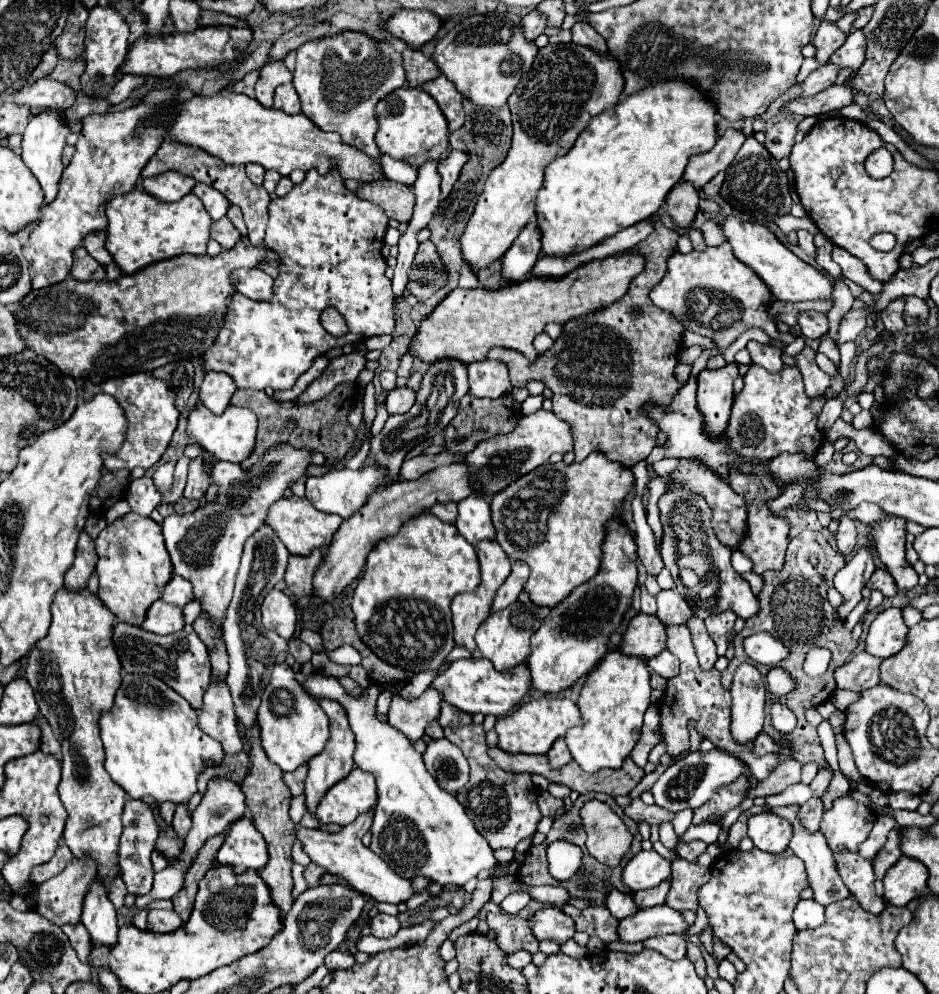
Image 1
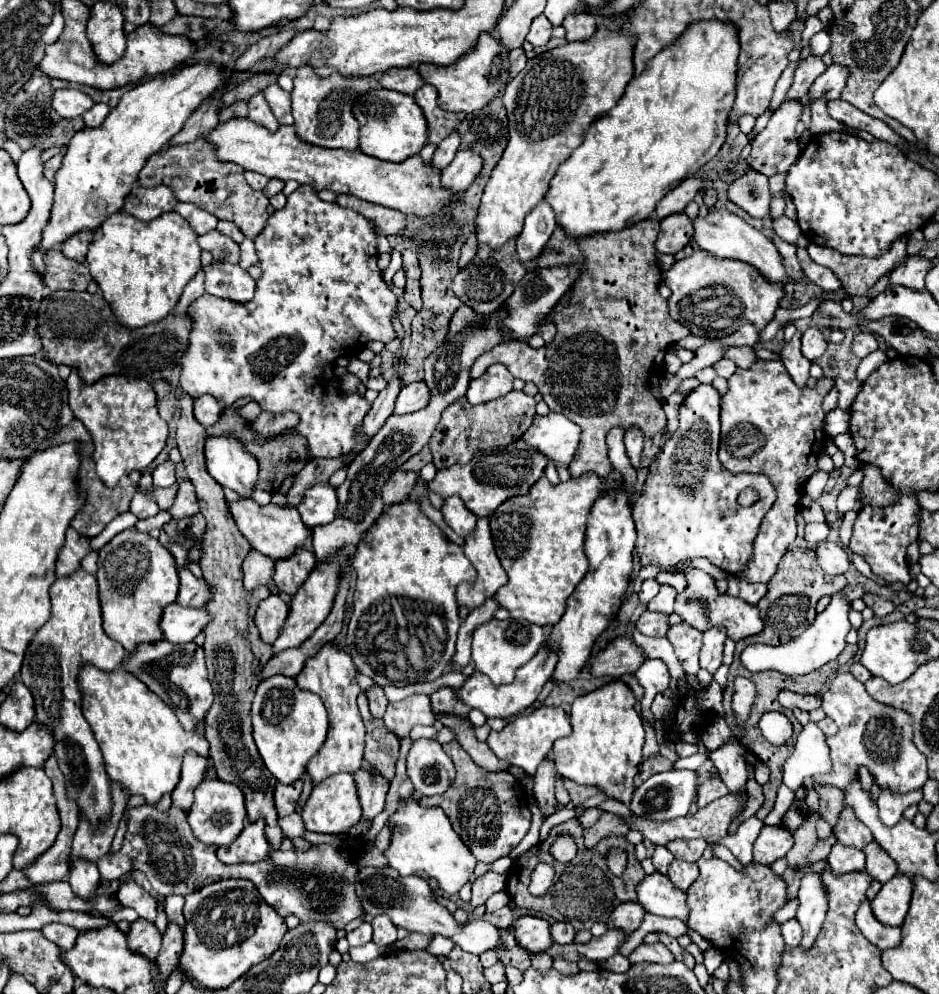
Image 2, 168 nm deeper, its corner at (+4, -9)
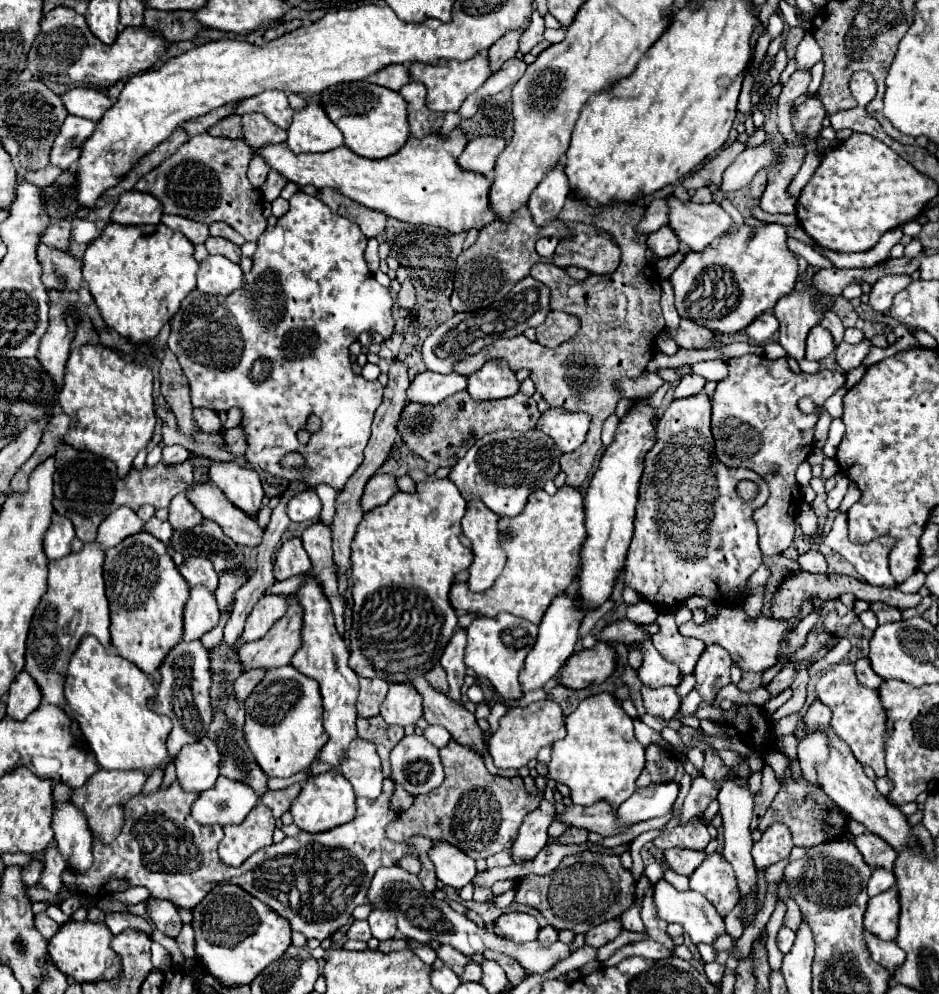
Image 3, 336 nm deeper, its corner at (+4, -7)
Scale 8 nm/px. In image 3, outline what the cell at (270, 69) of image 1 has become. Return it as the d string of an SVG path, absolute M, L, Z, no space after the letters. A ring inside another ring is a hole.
M246 114L246 116L242 116L242 138L252 150L260 150L266 144L284 142L286 130L276 128L266 116Z

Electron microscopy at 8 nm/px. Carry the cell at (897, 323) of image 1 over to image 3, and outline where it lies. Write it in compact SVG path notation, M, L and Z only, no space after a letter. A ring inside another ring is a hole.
M864 340L864 342L856 344L856 346L846 344L846 342L842 342L838 346L838 350L836 350L836 362L844 370L844 374L848 374L850 370L854 370L854 368L858 368L862 364L862 360L868 354L870 346L872 346L870 340Z

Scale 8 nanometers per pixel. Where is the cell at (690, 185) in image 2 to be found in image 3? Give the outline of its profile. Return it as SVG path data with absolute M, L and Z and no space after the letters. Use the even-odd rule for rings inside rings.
M652 200L650 206L644 210L644 216L640 224L636 226L636 232L640 234L652 234L658 228L662 228L668 222L668 206L664 200Z

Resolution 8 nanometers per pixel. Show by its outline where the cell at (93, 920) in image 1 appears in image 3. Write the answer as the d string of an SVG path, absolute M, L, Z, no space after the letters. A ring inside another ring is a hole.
M54 802L52 830L68 866L76 872L86 872L92 866L92 832L84 812L72 802Z

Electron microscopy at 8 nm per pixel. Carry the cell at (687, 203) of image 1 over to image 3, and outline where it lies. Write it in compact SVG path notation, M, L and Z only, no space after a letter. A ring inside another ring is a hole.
M664 226L652 234L648 234L648 240L646 240L648 248L658 256L658 258L668 258L672 254L678 252L678 246L680 242L676 240L676 234L672 232L672 228Z

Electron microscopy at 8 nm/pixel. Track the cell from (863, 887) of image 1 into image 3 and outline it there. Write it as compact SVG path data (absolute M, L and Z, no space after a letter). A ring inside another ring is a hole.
M864 932L866 936L866 944L870 948L872 960L878 962L882 968L886 968L890 972L890 976L894 976L896 968L904 962L904 950L900 950L896 946L896 942L884 942L884 940L876 940L876 936L872 936L870 932Z

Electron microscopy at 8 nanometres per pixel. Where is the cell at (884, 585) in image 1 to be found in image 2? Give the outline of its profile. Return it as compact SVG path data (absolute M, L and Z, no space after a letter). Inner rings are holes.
M866 592L866 594L862 596L862 600L866 602L866 606L870 606L870 608L874 610L874 616L878 616L878 618L890 614L890 612L896 608L892 600L886 600L886 598L882 598L882 596L878 596L878 594L870 594L870 592Z

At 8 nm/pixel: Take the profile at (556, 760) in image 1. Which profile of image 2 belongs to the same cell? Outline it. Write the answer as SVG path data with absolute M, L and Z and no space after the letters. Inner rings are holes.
M546 756L534 776L534 798L538 802L538 808L544 812L544 816L550 816L556 812L556 798L554 798L554 786L558 780L556 764L550 756Z

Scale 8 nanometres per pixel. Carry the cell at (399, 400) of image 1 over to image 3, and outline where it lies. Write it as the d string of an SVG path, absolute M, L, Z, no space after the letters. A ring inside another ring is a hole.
M426 370L412 380L406 394L410 400L422 402L422 404L438 404L444 398L466 390L466 386L468 386L468 378L462 374L456 374L456 372L436 374Z

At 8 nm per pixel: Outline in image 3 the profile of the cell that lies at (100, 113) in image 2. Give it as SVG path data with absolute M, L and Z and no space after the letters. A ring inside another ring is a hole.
M68 116L64 124L60 126L60 132L52 144L50 152L50 164L66 170L72 162L80 158L80 148L82 144L92 136L96 124L88 122L84 118Z

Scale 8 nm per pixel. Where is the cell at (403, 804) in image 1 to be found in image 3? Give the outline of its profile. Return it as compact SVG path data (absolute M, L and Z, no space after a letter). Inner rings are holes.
M434 842L432 852L428 852L428 854L436 866L438 880L442 880L446 886L460 890L466 884L472 884L474 876L478 874L474 860L468 858L458 848L454 848L452 844Z

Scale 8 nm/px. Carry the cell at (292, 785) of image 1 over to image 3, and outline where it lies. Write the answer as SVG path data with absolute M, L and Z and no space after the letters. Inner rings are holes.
M292 784L292 786L288 786L288 788L284 788L284 790L276 790L276 792L266 792L264 796L262 796L262 804L266 804L270 810L272 810L272 816L274 818L280 818L284 812L288 812L288 808L290 808L290 802L294 800L294 796L300 792L300 784Z

